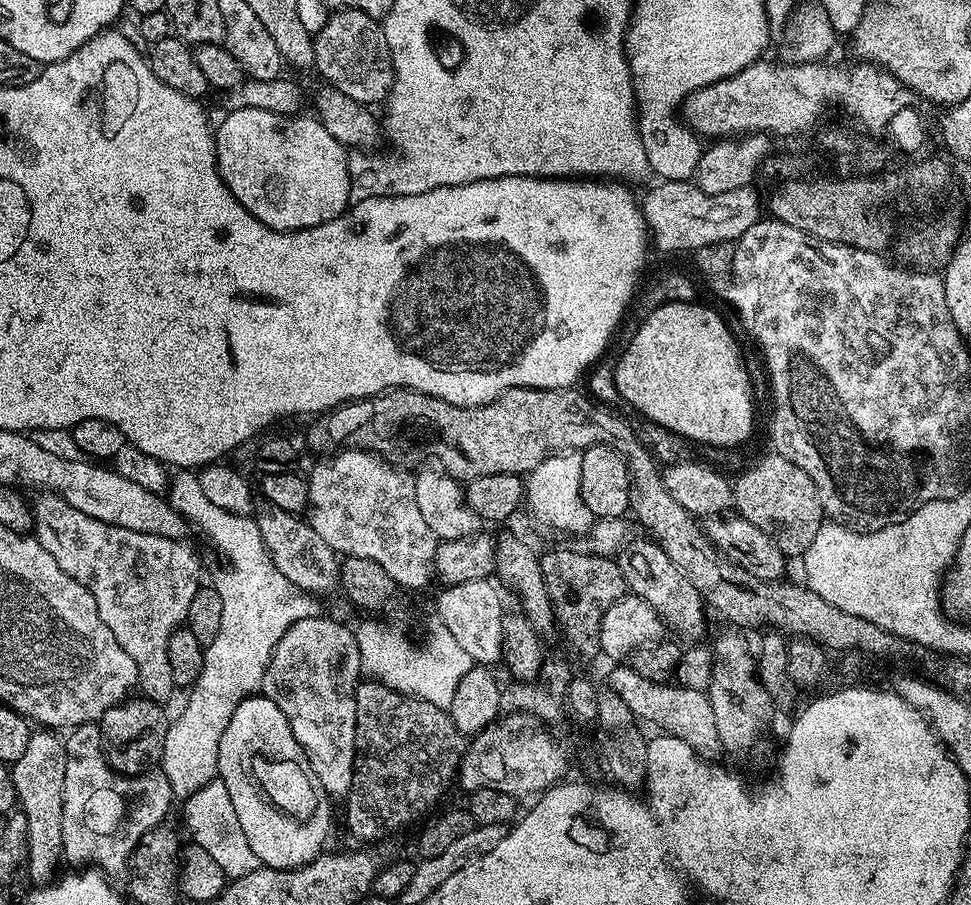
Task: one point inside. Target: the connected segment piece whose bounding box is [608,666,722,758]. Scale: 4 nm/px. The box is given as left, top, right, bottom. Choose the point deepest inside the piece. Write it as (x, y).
(681, 712)

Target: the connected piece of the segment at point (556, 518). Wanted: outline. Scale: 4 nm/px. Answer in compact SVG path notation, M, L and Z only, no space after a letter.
M561 450L547 456L526 480L526 504L532 507L532 516L544 528L557 528L576 536L593 527L594 517L590 506L582 502L582 470L580 456Z

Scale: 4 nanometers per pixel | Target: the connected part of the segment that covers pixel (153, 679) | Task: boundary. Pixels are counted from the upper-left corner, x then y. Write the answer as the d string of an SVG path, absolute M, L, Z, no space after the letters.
M44 490L32 504L34 535L42 550L51 554L54 562L77 580L94 598L98 606L98 614L102 614L102 622L110 626L114 638L118 638L118 646L134 658L134 666L138 666L136 683L139 691L147 699L161 706L167 705L172 692L177 691L171 677L170 663L167 657L167 642L177 628L188 619L190 602L194 602L194 594L202 586L200 580L200 560L190 545L183 539L164 538L158 534L146 534L138 530L126 530L122 526L114 526L106 522L98 522L98 518L90 518L90 514L82 514L82 510L74 510L70 502L66 502L58 494Z

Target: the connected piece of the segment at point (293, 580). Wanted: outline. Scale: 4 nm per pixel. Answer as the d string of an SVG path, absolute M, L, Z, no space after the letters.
M271 506L261 507L259 516L255 517L258 530L262 530L262 542L266 542L266 550L282 570L282 574L290 583L305 594L321 594L320 592L337 591L340 583L341 557L314 530L307 519L301 518L295 512L278 510Z

